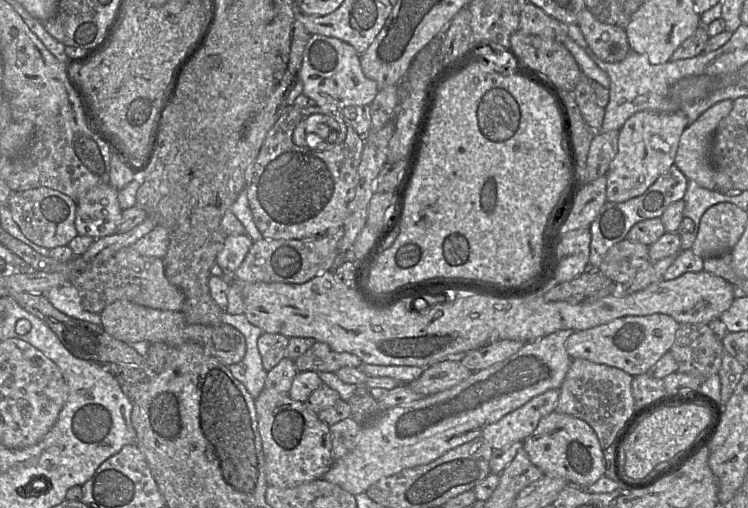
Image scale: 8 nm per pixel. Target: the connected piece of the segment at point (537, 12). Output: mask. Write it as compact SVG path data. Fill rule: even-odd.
M527 2L520 14L519 30L563 43L567 35L567 24L546 14L541 8Z

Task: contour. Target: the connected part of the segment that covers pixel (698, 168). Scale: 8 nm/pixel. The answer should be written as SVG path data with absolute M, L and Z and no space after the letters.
M723 100L705 112L683 131L674 165L688 180L707 190L715 190L714 168L709 159L712 137L721 122L731 111L732 100Z

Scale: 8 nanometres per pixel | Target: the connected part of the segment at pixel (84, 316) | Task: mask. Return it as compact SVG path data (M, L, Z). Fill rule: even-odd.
M72 285L54 287L45 293L45 297L57 310L65 315L101 325L100 315L84 309L78 291Z

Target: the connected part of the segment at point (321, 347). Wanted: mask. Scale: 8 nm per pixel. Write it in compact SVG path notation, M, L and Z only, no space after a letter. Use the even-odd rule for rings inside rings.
M315 342L304 354L294 360L298 372L336 373L343 367L359 367L362 360L348 352L335 352L328 344Z

